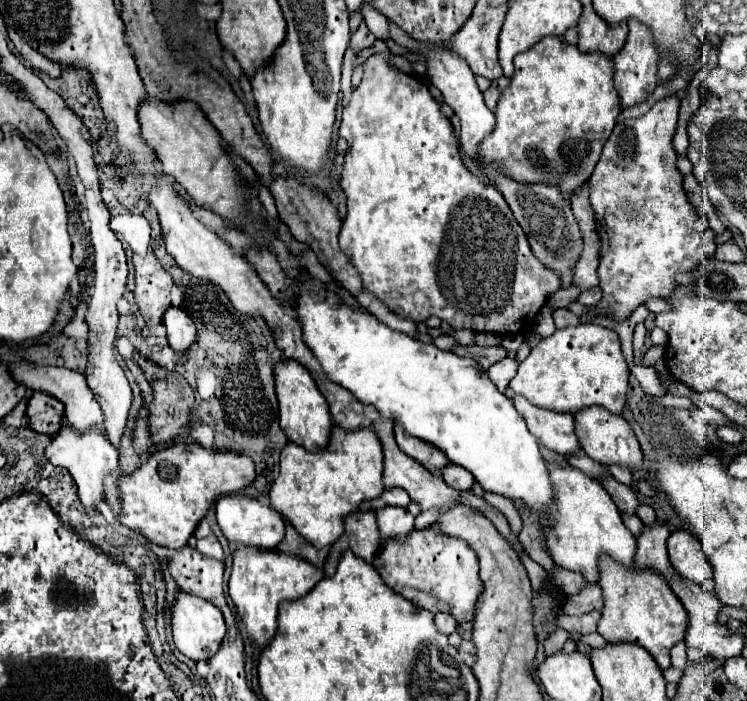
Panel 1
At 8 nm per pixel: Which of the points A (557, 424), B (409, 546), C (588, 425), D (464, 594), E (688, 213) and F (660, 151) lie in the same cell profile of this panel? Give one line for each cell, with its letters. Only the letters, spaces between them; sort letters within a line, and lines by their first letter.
A
B D
C
E F

